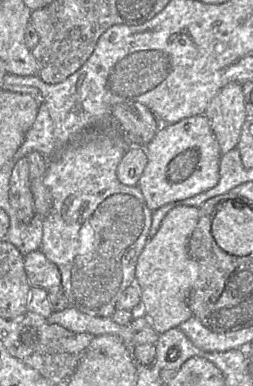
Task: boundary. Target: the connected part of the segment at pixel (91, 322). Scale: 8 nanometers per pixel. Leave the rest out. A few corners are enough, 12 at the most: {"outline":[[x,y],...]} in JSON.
{"outline":[[74,307],[53,311],[46,319],[77,333],[116,335],[127,348],[130,325],[91,316]]}

